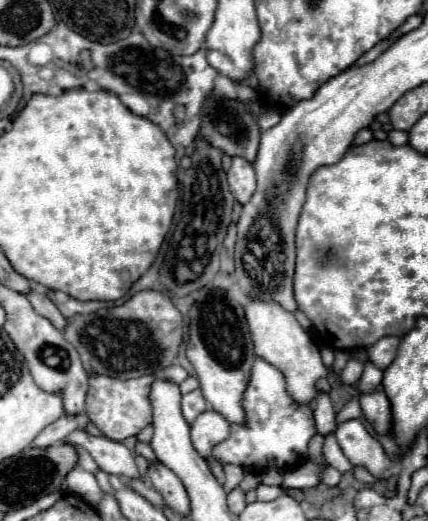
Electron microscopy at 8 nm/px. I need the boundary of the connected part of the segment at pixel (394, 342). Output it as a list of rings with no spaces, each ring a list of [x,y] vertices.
[[[385,337],[379,339],[367,353],[369,353],[369,361],[379,367],[385,369],[397,355],[397,347],[399,347],[399,337]]]

